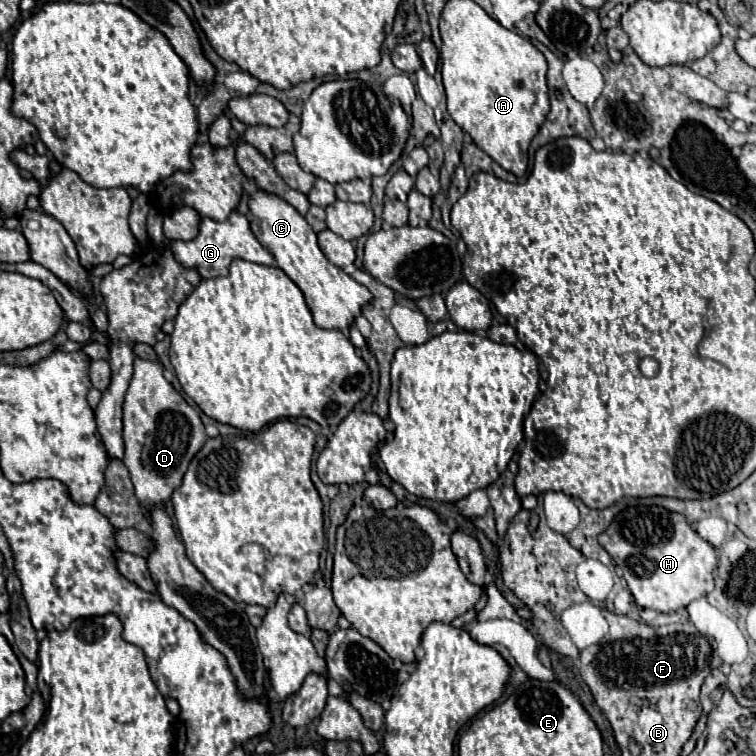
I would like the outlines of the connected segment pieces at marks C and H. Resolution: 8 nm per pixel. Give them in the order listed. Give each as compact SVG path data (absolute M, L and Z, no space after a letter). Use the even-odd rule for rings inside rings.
M257 189L249 195L251 227L259 227L259 243L271 251L277 267L287 273L287 277L301 289L307 307L313 313L315 325L321 329L347 329L353 319L361 313L363 305L371 301L367 287L351 279L343 269L333 265L319 249L317 235L303 215L297 213L285 199Z
M631 505L625 507L597 537L599 545L611 555L615 565L623 571L623 579L627 581L627 587L631 595L635 597L637 605L643 609L655 609L661 613L677 611L679 607L687 607L691 601L705 597L713 591L713 571L717 567L717 551L713 545L703 541L693 527L687 523L687 519L681 513L667 511L659 505Z

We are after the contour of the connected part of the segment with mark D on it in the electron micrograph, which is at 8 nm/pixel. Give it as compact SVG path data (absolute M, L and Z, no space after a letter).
M141 357L135 359L133 376L122 405L123 463L131 473L135 495L143 509L153 509L153 505L167 503L171 499L173 491L183 481L191 459L207 441L197 409L193 409L187 401L183 409L183 401L185 399L163 377L163 365L159 361L147 361Z

